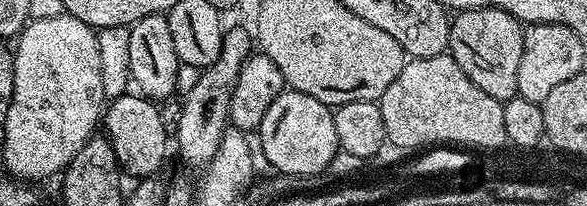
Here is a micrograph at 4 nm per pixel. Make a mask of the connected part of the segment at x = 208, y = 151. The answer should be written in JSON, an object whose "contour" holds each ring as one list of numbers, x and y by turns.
{"contour":[[230,26,223,34,219,58,200,72,196,85,184,94,184,103,177,121,177,145,182,157,189,164,204,166,214,158,218,151,230,120,229,101,233,97,241,67,244,66,244,61,250,56,252,49,253,37,250,30]]}

